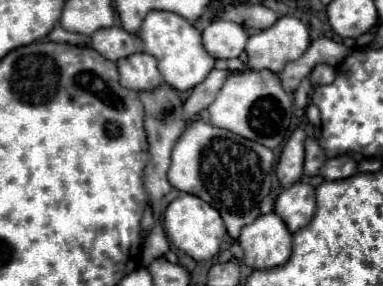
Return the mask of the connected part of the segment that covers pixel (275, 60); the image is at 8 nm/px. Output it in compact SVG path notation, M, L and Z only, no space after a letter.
M282 17L270 29L250 35L246 43L248 67L280 73L286 63L300 59L310 45L306 25L296 17Z

